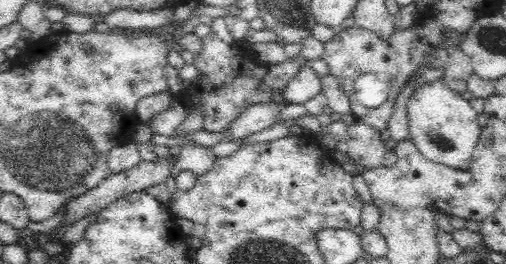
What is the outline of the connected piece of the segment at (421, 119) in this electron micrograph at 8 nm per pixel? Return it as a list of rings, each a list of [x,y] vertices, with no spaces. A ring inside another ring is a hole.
[[[437,78],[415,86],[415,89],[410,94],[410,98],[408,98],[406,110],[409,118],[409,134],[424,158],[452,168],[468,168],[481,130],[481,126],[476,120],[477,113],[474,111],[474,107],[472,107],[469,100],[464,99],[460,93],[448,88],[443,83],[442,78]]]

